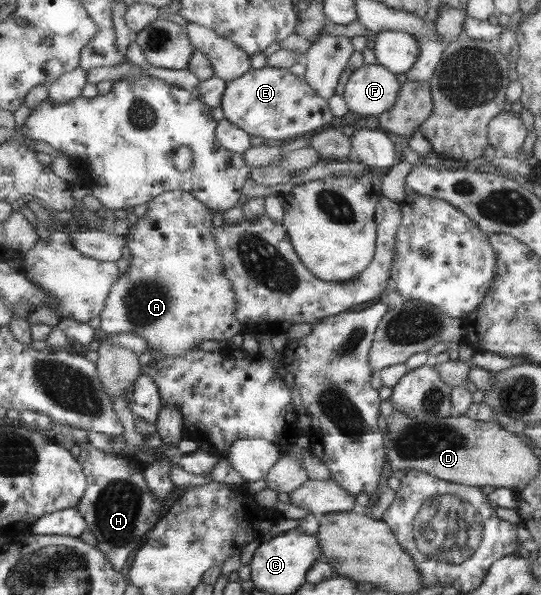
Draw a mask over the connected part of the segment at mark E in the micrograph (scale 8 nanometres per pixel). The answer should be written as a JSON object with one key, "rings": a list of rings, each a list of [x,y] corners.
{"rings":[[[267,65],[252,69],[243,77],[228,82],[222,108],[226,118],[249,135],[272,140],[301,138],[305,133],[323,129],[335,119],[329,101],[307,83],[305,76],[297,76],[288,69]]]}

